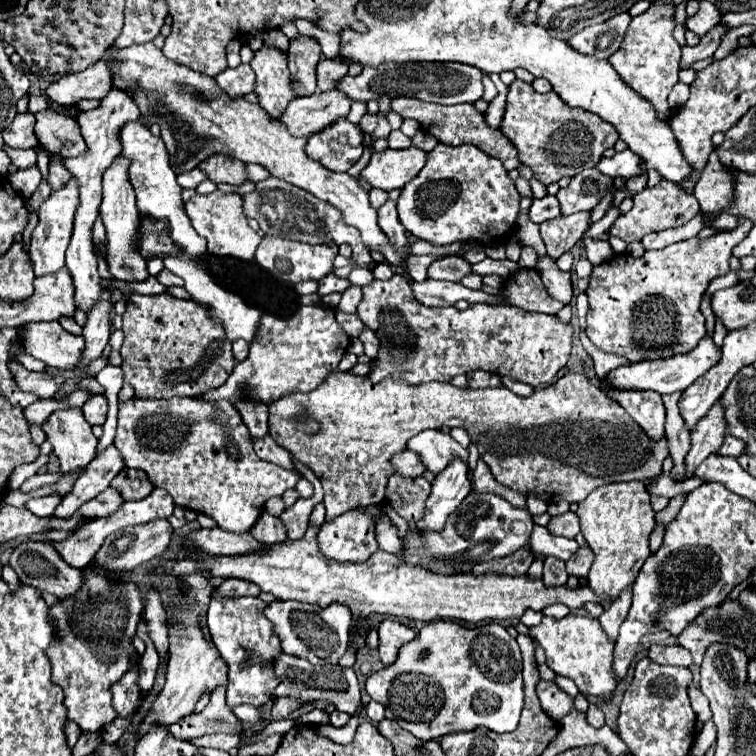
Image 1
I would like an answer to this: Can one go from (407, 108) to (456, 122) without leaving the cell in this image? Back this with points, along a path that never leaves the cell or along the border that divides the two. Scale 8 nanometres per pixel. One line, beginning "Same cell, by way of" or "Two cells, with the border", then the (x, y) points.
Same cell, by way of (431, 115)

